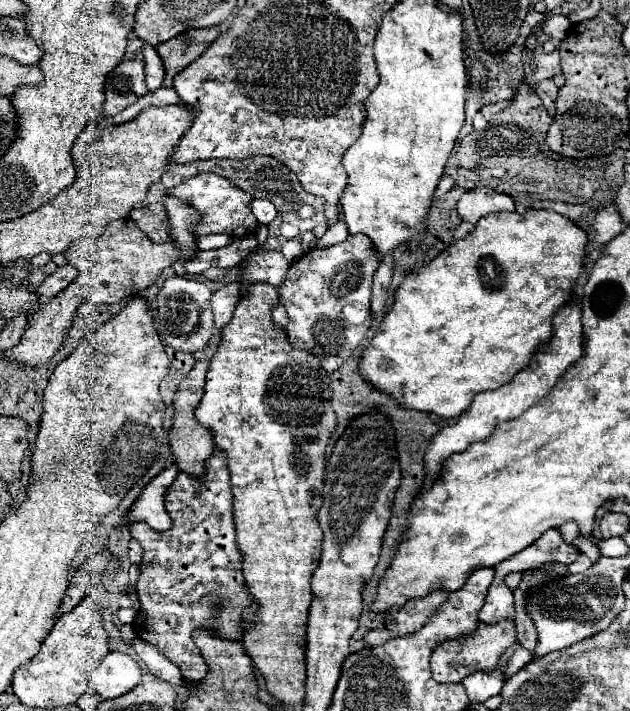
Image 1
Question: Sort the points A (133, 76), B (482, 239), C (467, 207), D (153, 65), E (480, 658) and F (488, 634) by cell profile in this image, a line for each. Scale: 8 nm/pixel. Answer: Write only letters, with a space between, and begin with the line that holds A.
A
B
C
D
E F

